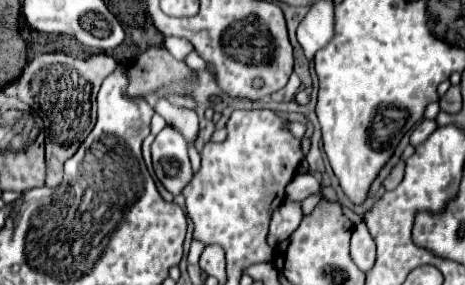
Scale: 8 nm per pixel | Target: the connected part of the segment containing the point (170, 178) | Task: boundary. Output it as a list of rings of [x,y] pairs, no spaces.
[[[166,125],[156,135],[156,141],[152,143],[152,165],[156,177],[172,195],[180,195],[192,179],[188,141],[172,125]]]

